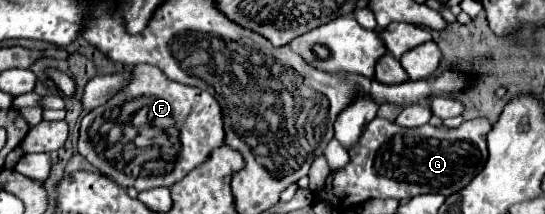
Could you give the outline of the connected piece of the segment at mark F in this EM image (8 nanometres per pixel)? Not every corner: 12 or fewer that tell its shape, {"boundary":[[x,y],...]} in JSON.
{"boundary":[[140,64],[78,150],[138,192],[224,146],[220,104]]}

